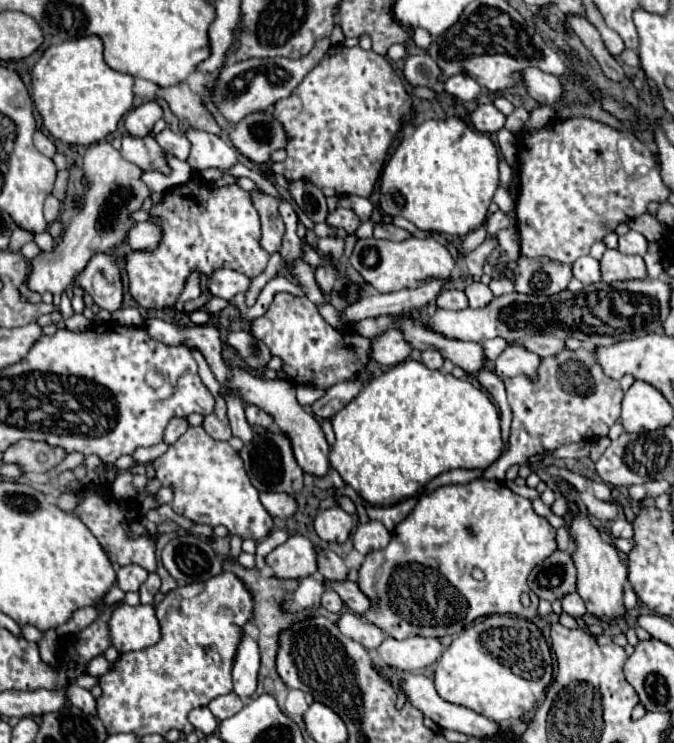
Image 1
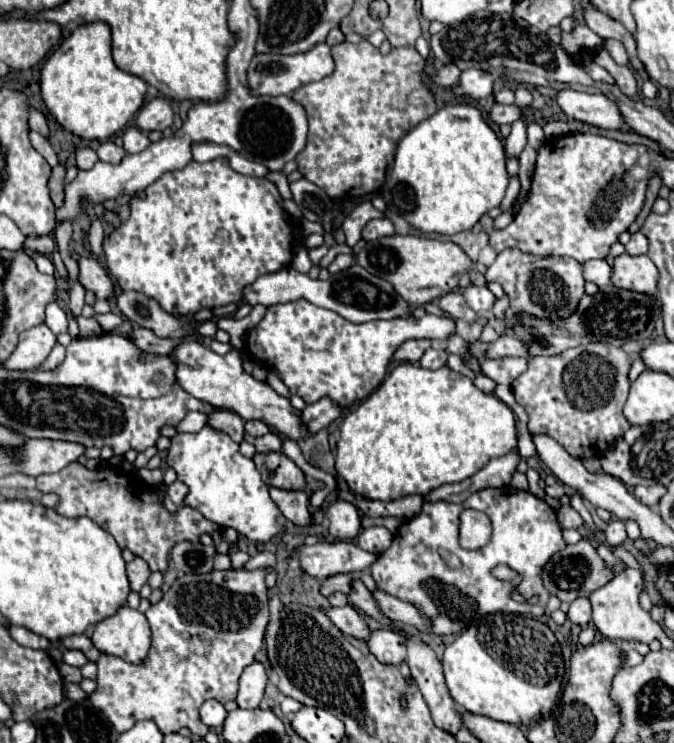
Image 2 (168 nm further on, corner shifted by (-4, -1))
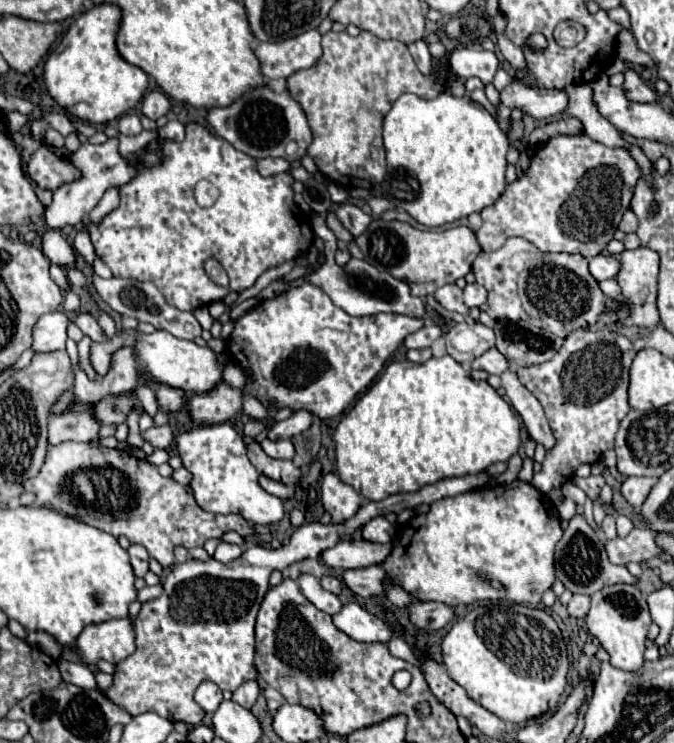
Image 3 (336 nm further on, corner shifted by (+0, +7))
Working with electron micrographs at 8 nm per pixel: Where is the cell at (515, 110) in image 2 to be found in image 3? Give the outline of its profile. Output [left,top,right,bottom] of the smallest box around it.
[501,80,567,118]

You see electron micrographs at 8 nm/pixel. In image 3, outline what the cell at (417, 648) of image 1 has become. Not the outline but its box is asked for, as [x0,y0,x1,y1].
[333,604,393,644]

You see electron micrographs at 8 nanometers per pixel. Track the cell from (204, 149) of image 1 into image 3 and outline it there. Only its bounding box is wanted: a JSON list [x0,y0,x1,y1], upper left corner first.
[255,158,291,176]

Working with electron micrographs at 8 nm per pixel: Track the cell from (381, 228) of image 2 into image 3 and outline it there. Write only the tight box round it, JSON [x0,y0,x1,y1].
[335,204,371,236]

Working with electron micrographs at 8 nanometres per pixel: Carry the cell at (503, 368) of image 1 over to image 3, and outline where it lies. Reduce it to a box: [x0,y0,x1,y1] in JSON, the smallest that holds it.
[471,348,511,376]

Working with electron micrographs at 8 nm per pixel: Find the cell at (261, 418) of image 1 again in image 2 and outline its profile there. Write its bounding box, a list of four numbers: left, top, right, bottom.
[245,420,269,438]

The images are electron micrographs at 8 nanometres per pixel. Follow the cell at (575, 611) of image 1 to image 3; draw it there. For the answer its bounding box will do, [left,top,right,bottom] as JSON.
[567,594,589,618]

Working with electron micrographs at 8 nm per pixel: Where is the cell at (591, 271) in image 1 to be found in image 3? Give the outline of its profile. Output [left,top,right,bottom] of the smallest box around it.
[589,254,619,282]

